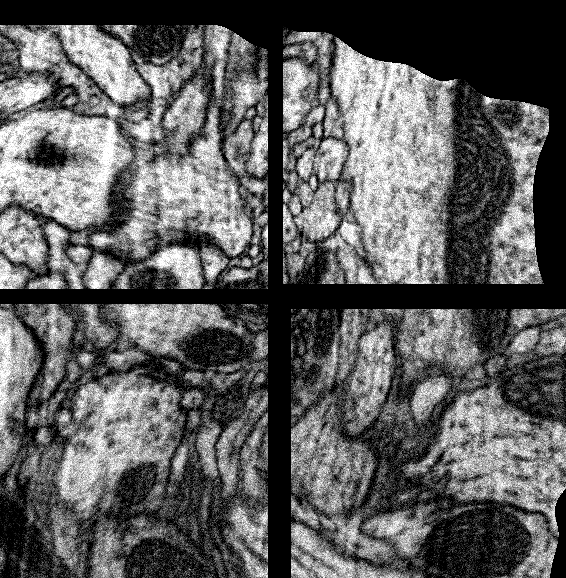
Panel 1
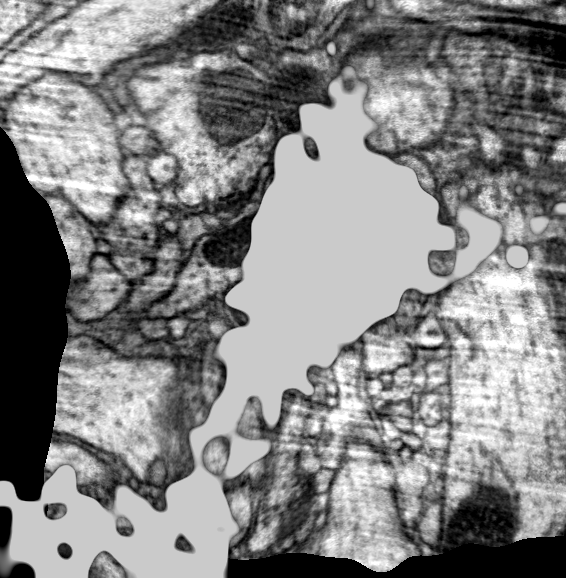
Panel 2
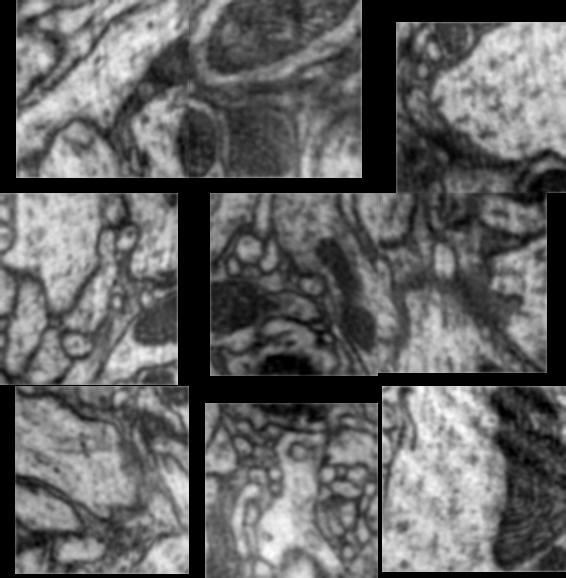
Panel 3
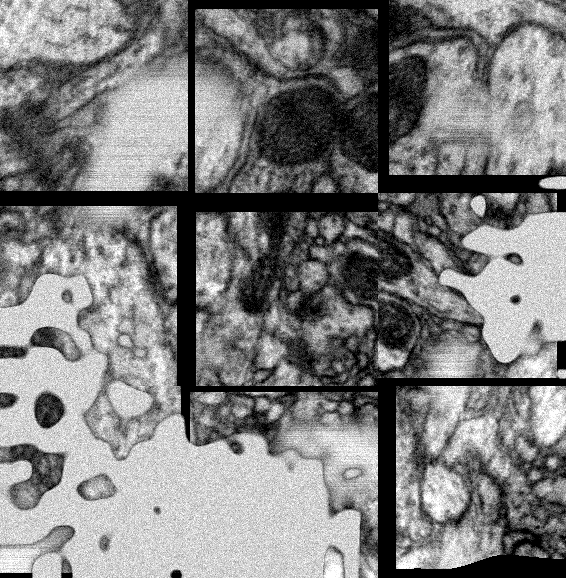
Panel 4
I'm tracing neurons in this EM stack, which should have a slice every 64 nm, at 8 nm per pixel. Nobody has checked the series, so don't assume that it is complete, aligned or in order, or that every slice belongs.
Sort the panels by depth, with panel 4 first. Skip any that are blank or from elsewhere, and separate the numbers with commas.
4, 2, 3, 1

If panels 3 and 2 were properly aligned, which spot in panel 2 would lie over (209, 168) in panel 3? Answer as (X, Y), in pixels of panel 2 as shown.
(264, 123)

